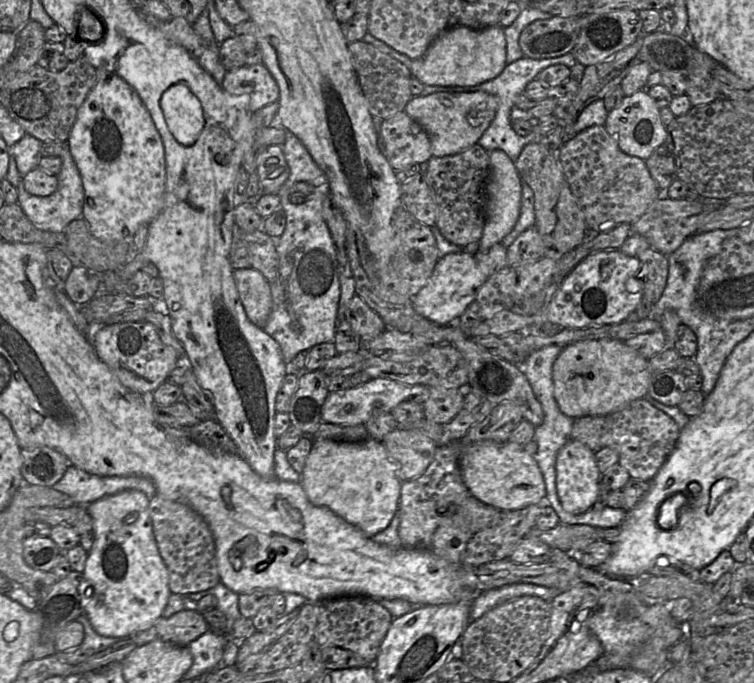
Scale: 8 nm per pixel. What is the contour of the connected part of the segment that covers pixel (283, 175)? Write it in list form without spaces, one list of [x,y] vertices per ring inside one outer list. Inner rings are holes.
[[[268,146],[257,159],[256,173],[261,193],[277,193],[289,177],[289,167],[282,146]]]

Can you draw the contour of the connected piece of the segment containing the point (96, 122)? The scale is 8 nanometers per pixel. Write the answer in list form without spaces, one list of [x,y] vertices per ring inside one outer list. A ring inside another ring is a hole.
[[[106,68],[97,69],[97,82],[78,110],[66,145],[79,170],[83,184],[84,205],[82,218],[87,221],[94,237],[105,242],[131,241],[133,235],[141,225],[149,224],[161,212],[166,183],[166,162],[163,142],[141,98],[135,89],[119,75]]]

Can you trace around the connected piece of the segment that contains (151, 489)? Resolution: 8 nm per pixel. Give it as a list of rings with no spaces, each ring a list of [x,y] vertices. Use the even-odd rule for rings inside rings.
[[[69,464],[63,477],[53,486],[67,494],[76,505],[88,506],[98,499],[124,490],[139,490],[151,500],[157,493],[154,483],[144,476],[98,476]]]

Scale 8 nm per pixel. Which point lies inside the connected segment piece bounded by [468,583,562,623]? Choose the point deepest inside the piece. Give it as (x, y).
(487, 600)

